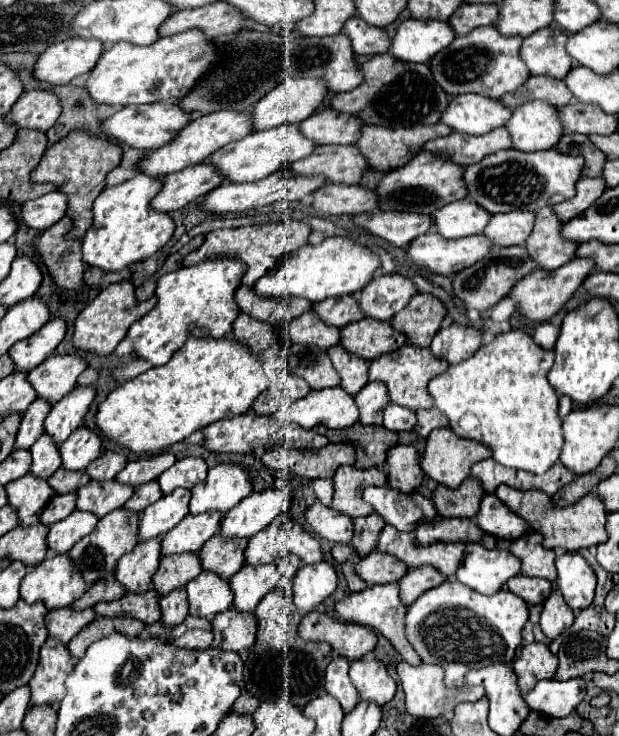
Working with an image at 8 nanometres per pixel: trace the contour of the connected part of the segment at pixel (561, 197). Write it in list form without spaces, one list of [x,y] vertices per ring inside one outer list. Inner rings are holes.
[[[504,149],[464,169],[464,183],[468,189],[466,199],[480,205],[490,215],[508,213],[516,209],[536,211],[542,207],[552,207],[574,195],[574,183],[580,179],[582,165],[582,157],[560,155],[554,149],[536,153]]]

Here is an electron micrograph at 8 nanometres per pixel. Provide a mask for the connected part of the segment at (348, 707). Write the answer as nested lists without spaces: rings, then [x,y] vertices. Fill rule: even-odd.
[[[336,657],[328,669],[326,669],[326,691],[328,695],[336,697],[344,709],[344,713],[350,713],[358,703],[358,693],[348,677],[350,663],[342,657]]]

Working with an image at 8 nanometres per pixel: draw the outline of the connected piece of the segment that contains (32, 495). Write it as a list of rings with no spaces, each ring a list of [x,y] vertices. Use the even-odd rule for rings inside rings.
[[[26,473],[24,477],[10,481],[6,485],[8,505],[16,509],[20,527],[38,523],[40,511],[44,509],[44,505],[48,505],[52,493],[54,491],[48,487],[48,483],[44,479],[38,479],[30,473]]]

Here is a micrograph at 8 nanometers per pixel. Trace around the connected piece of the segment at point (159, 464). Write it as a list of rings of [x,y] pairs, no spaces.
[[[160,453],[154,457],[146,457],[146,459],[138,459],[138,461],[130,461],[118,475],[116,481],[122,485],[132,485],[132,487],[140,487],[148,481],[158,479],[160,473],[164,473],[168,467],[174,465],[174,455],[172,453]]]

